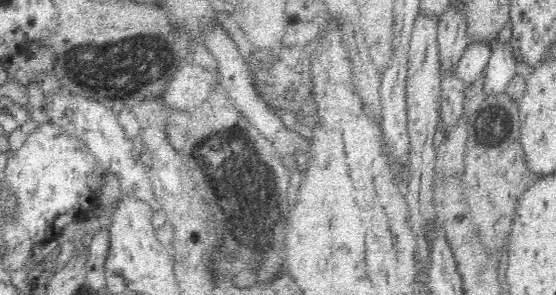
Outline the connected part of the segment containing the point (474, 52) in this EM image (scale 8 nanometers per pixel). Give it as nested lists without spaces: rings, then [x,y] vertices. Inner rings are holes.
[[[470,42],[459,59],[455,73],[463,80],[465,86],[477,80],[481,72],[486,70],[488,60],[492,55],[492,44],[486,42]]]

